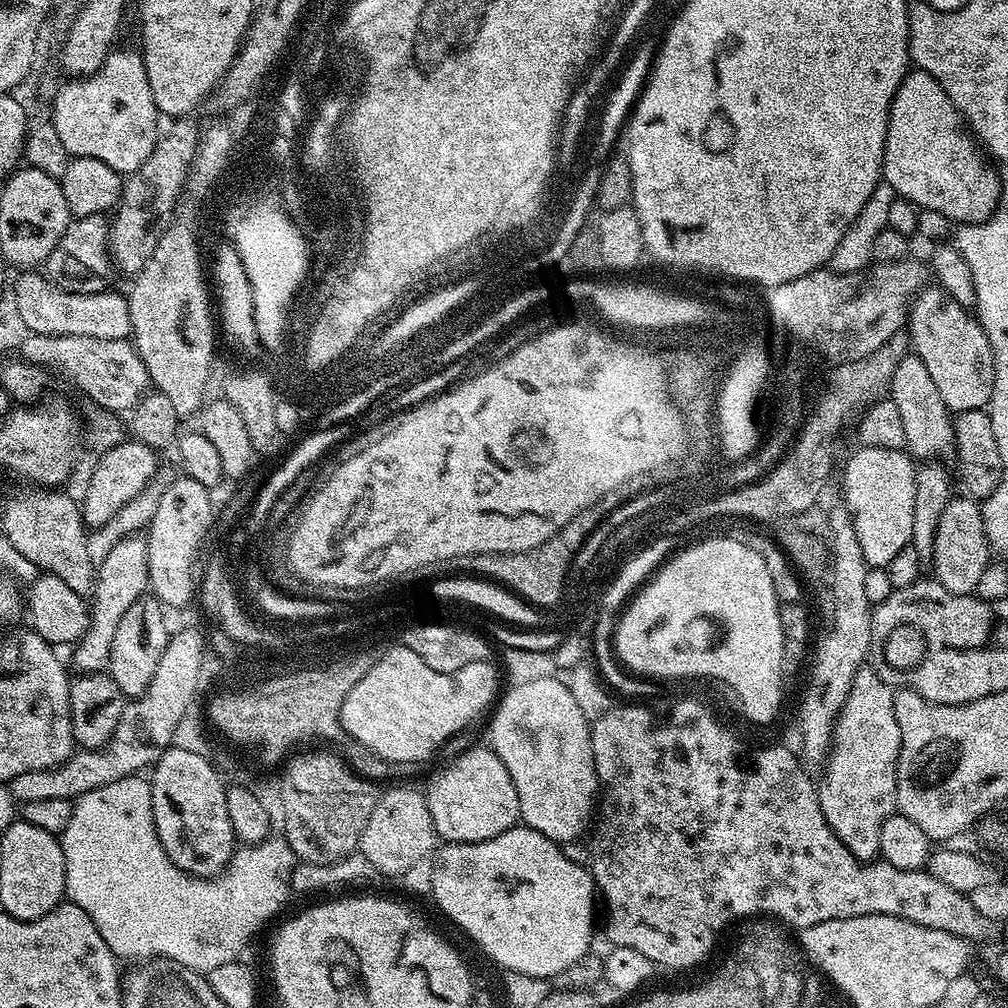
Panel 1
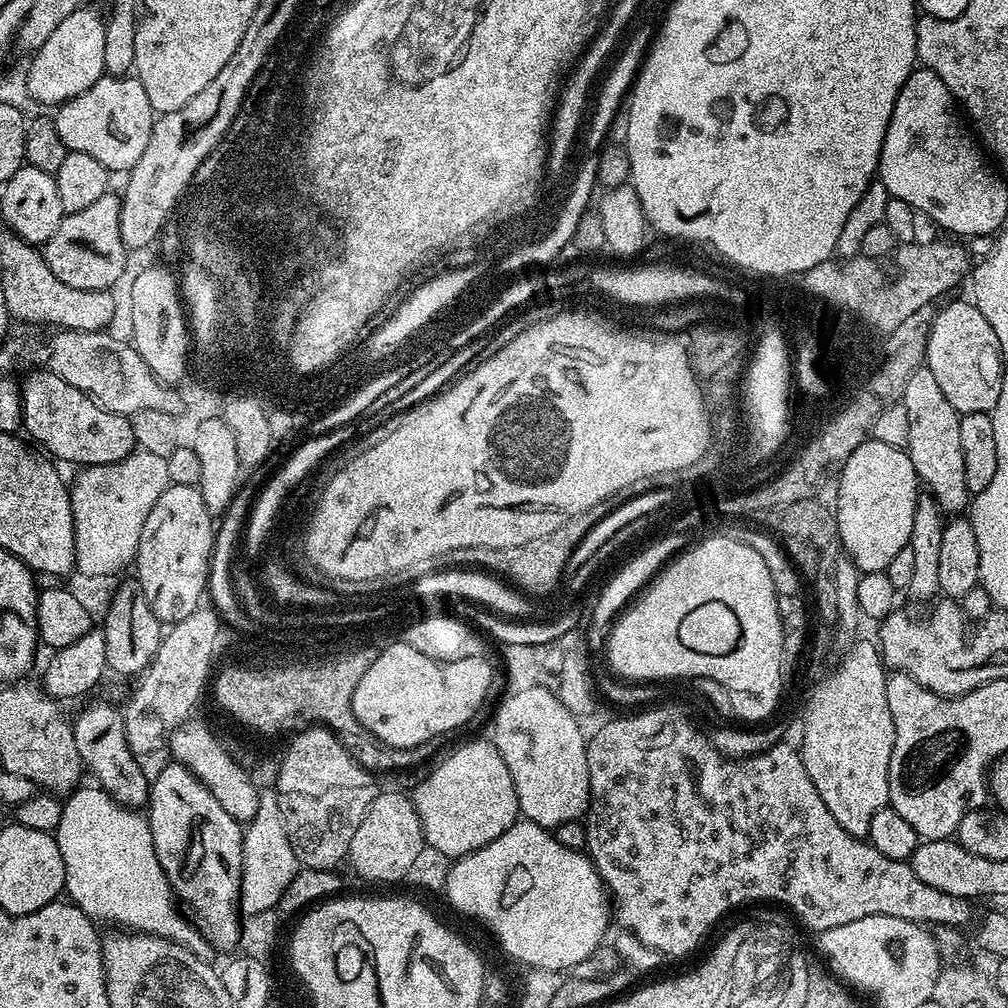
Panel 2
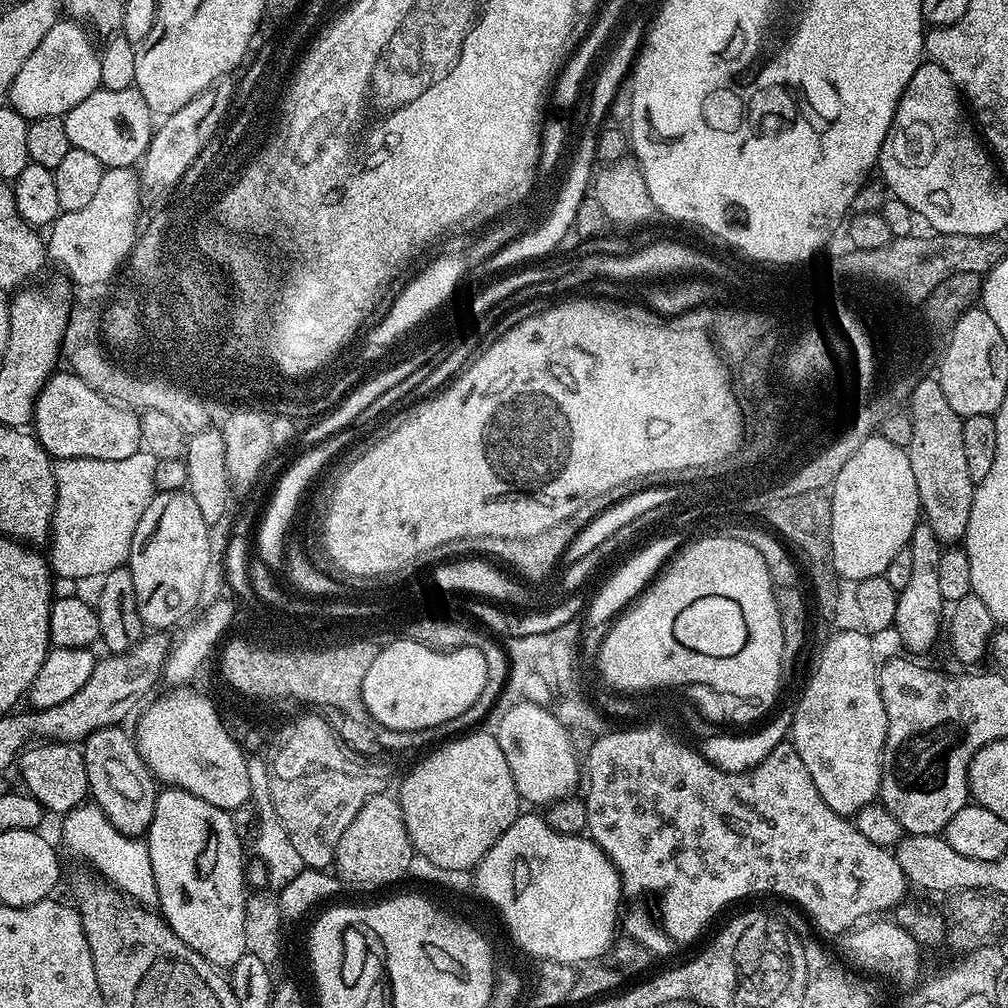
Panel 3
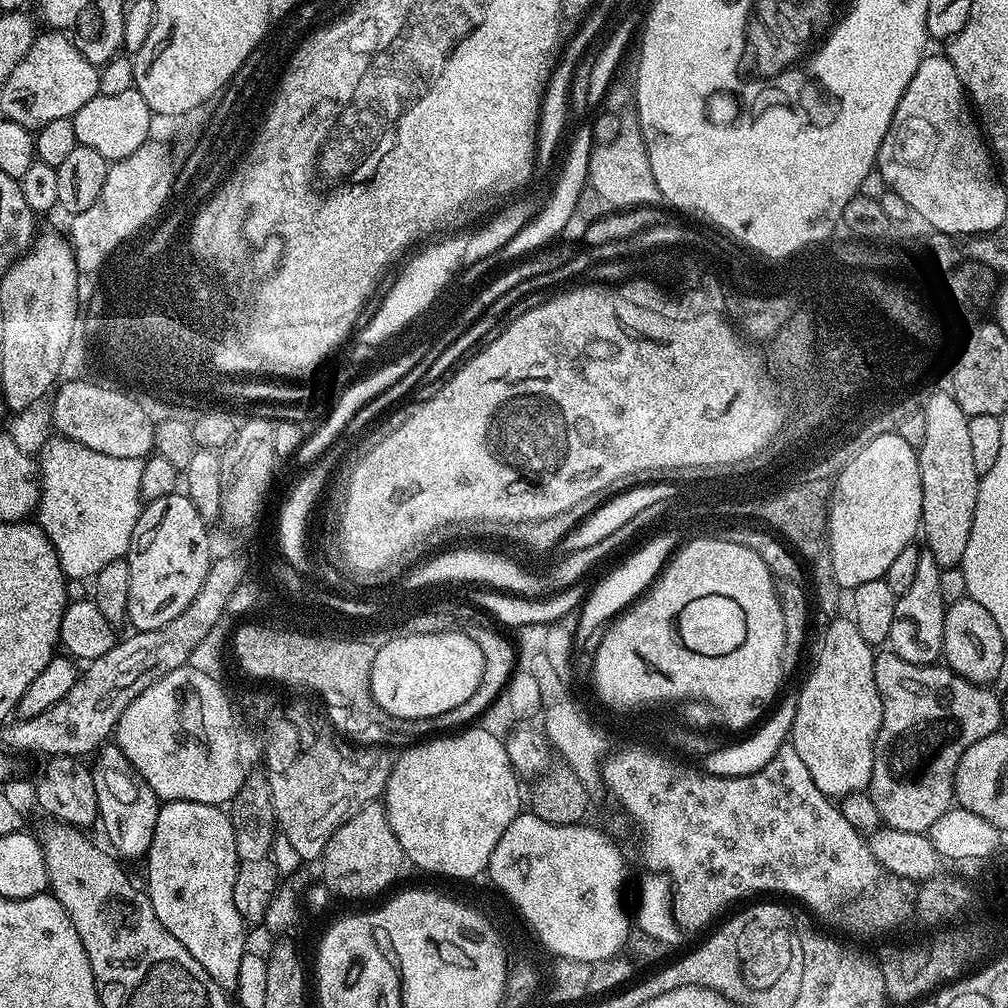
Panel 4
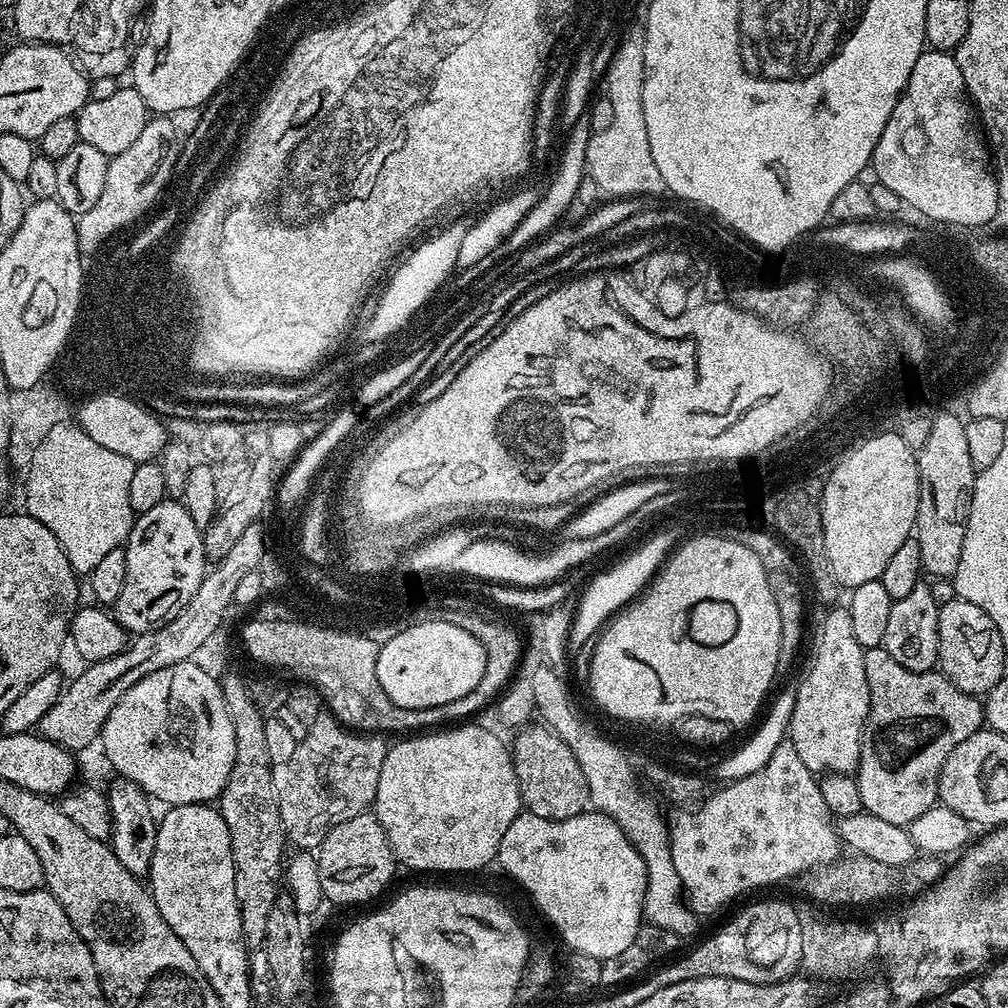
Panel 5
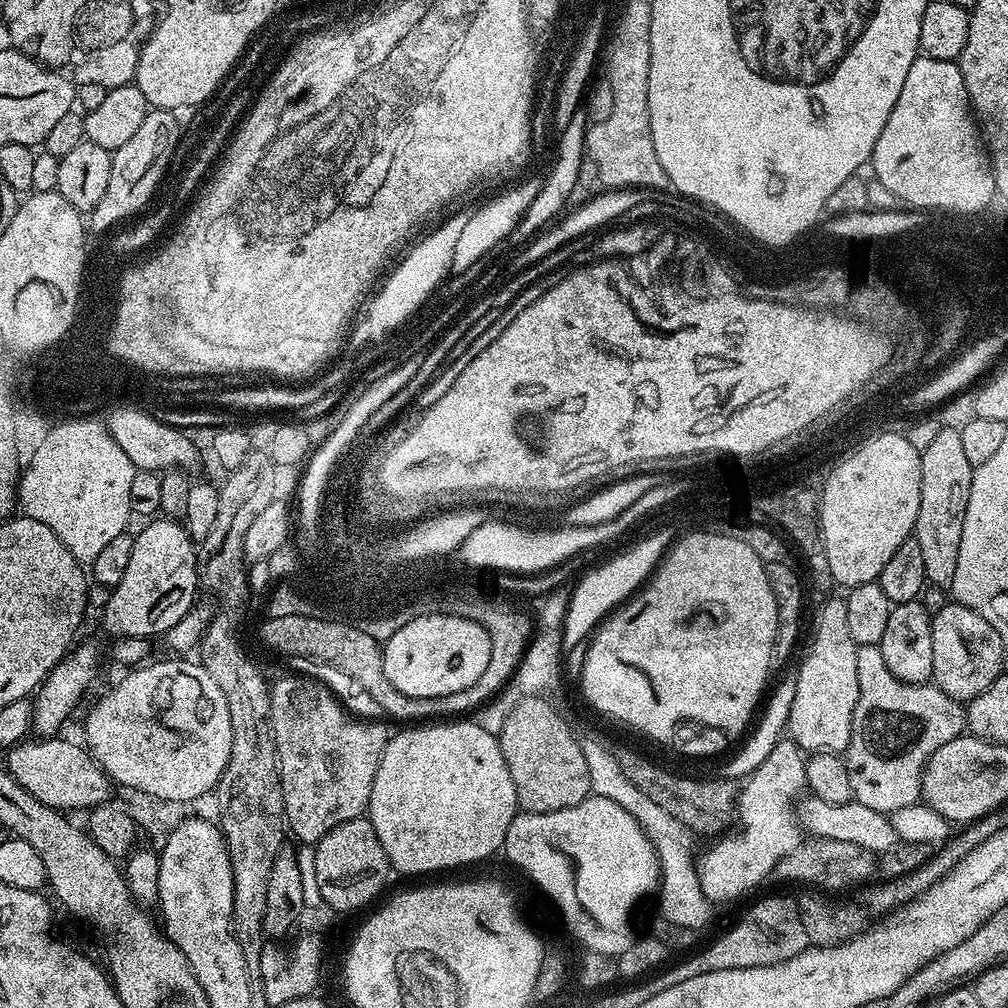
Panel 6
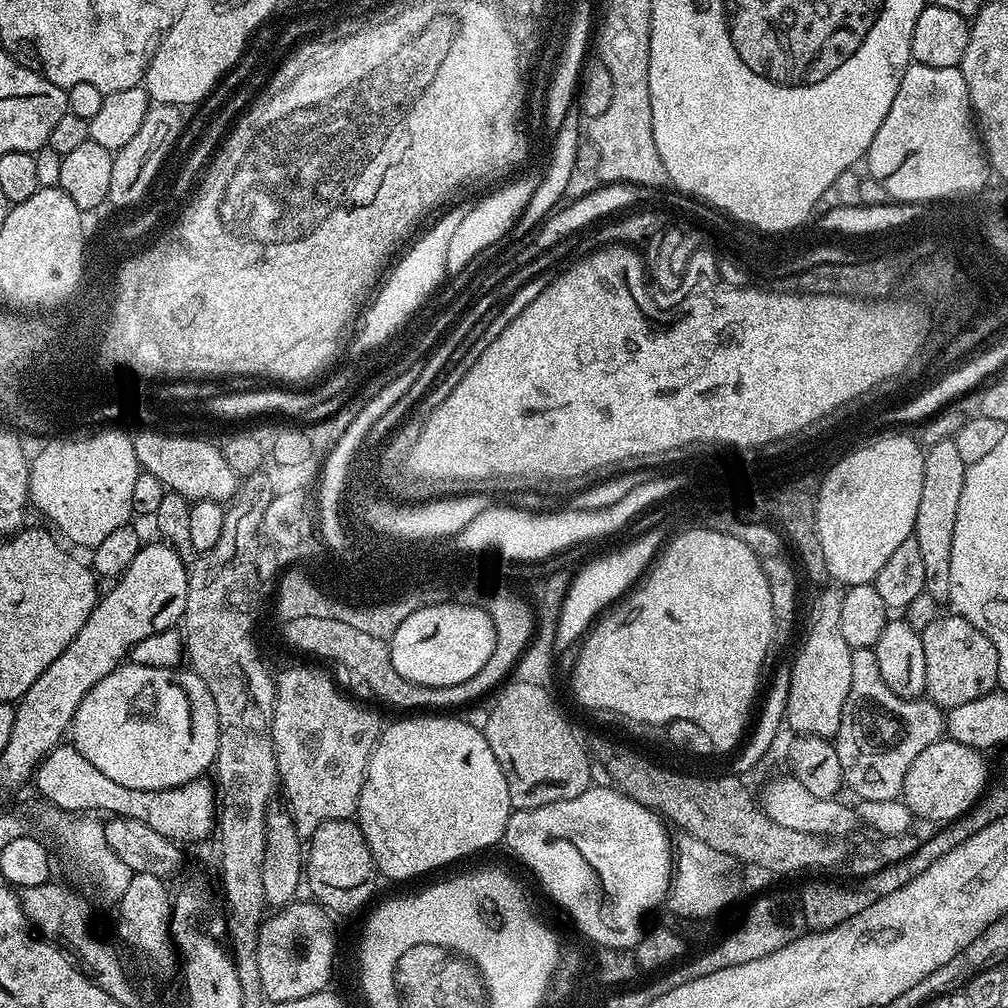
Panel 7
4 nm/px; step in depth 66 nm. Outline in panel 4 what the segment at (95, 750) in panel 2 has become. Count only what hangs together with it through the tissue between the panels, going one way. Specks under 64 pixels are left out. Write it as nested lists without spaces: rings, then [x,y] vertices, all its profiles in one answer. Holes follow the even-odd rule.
[[[114,742],[105,743],[95,753],[90,767],[94,794],[98,798],[98,824],[99,827],[104,827],[104,836],[109,844],[107,847],[121,861],[143,861],[154,838],[154,822],[158,822],[161,801],[154,790],[150,790],[148,783],[136,775],[126,754],[122,754],[122,750]]]

